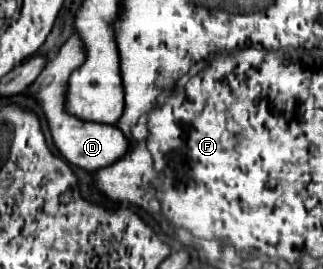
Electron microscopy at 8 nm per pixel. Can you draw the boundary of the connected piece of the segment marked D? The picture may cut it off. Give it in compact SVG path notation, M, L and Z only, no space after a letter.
M72 34L66 40L66 44L54 54L54 58L46 64L42 74L34 80L34 84L30 86L30 94L36 96L38 102L42 104L42 110L50 124L54 144L62 152L62 156L70 164L92 172L120 160L130 150L130 142L128 138L124 138L124 134L120 134L118 126L108 126L100 122L82 122L80 118L72 118L72 114L68 114L64 106L64 94L68 88L68 78L72 70L80 68L80 62L84 62L84 42L80 42L78 34Z

